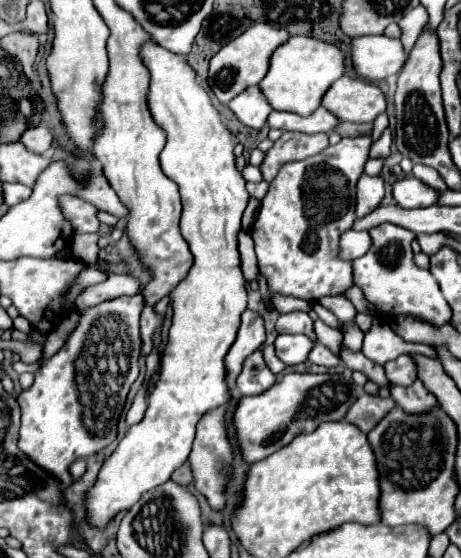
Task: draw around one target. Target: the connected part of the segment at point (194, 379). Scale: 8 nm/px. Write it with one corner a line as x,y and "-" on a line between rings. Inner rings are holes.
152,42
144,44
142,60
152,76
148,94
150,112
168,136
160,154
160,166
180,188
180,230
190,244
194,264
170,294
174,318
162,354
160,380
148,398
146,416
142,422
130,426
84,498
86,520
98,530
104,530
118,512
130,510
146,490
170,480
172,472
188,460
198,420
204,412
228,402
224,356
236,340
240,314
246,310
246,280
240,270
238,232
250,196
244,188
244,178
236,170
236,142
220,122
206,90
198,86
196,72
186,60
172,56
172,52

